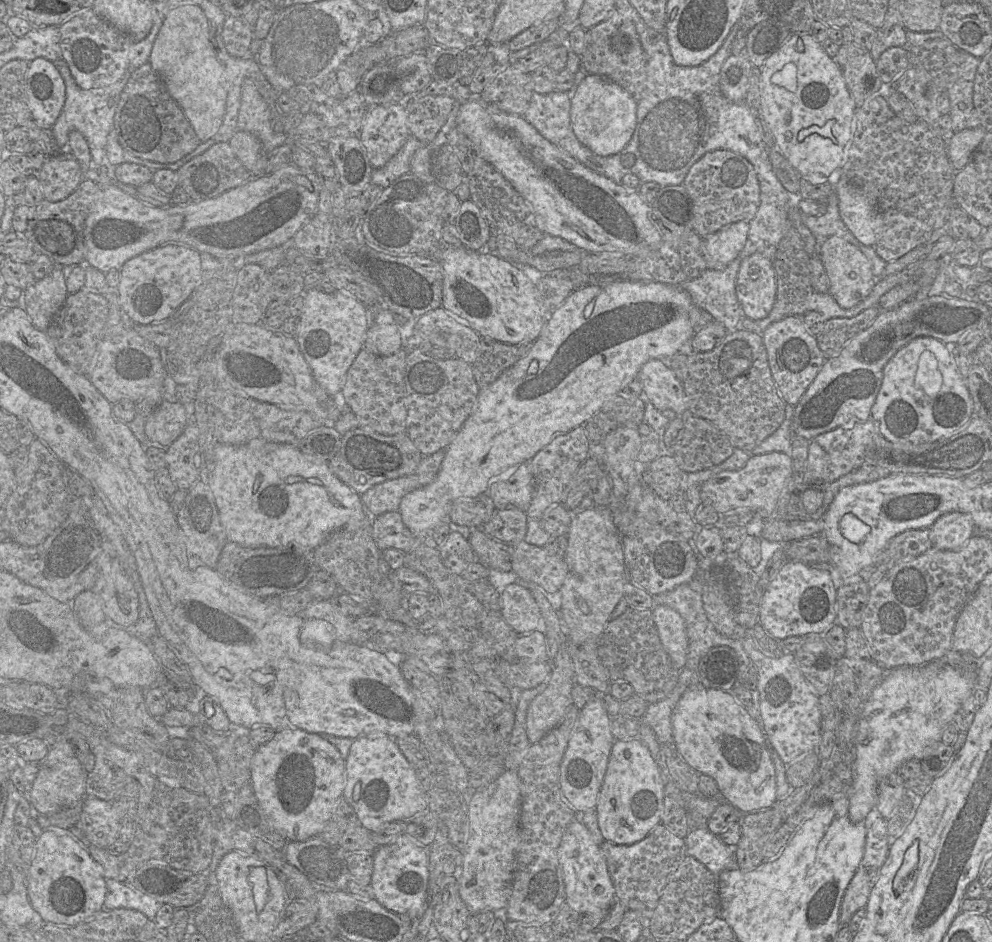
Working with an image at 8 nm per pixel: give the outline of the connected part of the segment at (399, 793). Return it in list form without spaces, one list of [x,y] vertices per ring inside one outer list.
[[[367,735],[353,739],[344,763],[342,797],[354,809],[359,824],[369,832],[379,830],[386,823],[428,811],[425,791],[419,785],[415,769],[401,753],[394,738],[388,735]]]

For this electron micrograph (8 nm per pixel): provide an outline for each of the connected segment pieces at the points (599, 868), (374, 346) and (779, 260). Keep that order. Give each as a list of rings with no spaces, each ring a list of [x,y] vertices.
[[[580,814],[567,826],[559,846],[559,864],[565,891],[565,902],[580,914],[608,912],[615,898],[615,889],[600,847],[580,821]]]
[[[376,324],[368,328],[364,349],[378,356],[389,356],[402,349],[403,341],[396,324]]]
[[[790,227],[777,247],[773,260],[776,272],[777,294],[769,315],[760,320],[752,320],[743,316],[742,329],[762,335],[766,328],[786,316],[803,316],[807,311],[809,297],[814,292],[811,282],[810,255],[806,252],[799,233]]]

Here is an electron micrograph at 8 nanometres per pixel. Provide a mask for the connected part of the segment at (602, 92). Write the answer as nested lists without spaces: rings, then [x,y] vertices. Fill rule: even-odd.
[[[588,74],[571,93],[571,125],[577,139],[599,156],[621,152],[630,142],[637,124],[637,102],[618,84]]]

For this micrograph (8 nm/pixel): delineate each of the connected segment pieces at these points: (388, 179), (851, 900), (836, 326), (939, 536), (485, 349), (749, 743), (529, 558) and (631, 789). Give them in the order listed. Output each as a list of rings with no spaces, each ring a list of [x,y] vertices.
[[[410,135],[400,150],[381,168],[373,168],[372,183],[386,188],[398,178],[411,172],[411,159],[424,143]]]
[[[859,867],[849,882],[842,898],[839,913],[840,926],[847,925],[857,910],[865,908],[871,889],[864,868]]]
[[[873,306],[852,318],[826,320],[822,331],[815,336],[826,360],[837,356],[854,336],[873,323],[880,312],[879,306]]]
[[[953,511],[941,515],[929,528],[932,547],[940,550],[959,550],[974,535],[972,517],[963,512]]]
[[[480,337],[478,355],[472,364],[474,378],[479,388],[485,388],[493,383],[519,358],[516,345],[496,341],[489,337]]]
[[[690,686],[678,700],[672,713],[671,724],[674,745],[681,757],[697,772],[710,776],[715,780],[718,786],[718,796],[722,798],[723,801],[726,801],[727,803],[735,807],[742,814],[769,808],[774,805],[774,803],[777,801],[775,768],[769,754],[765,734],[761,730],[757,722],[749,715],[748,711],[743,706],[741,706],[728,691],[708,689],[703,686]]]
[[[525,540],[513,545],[512,571],[521,579],[537,584],[546,594],[560,590],[567,575],[564,557],[549,555],[543,547]]]
[[[640,739],[615,740],[595,807],[604,841],[633,844],[661,823],[665,781],[658,764]]]

